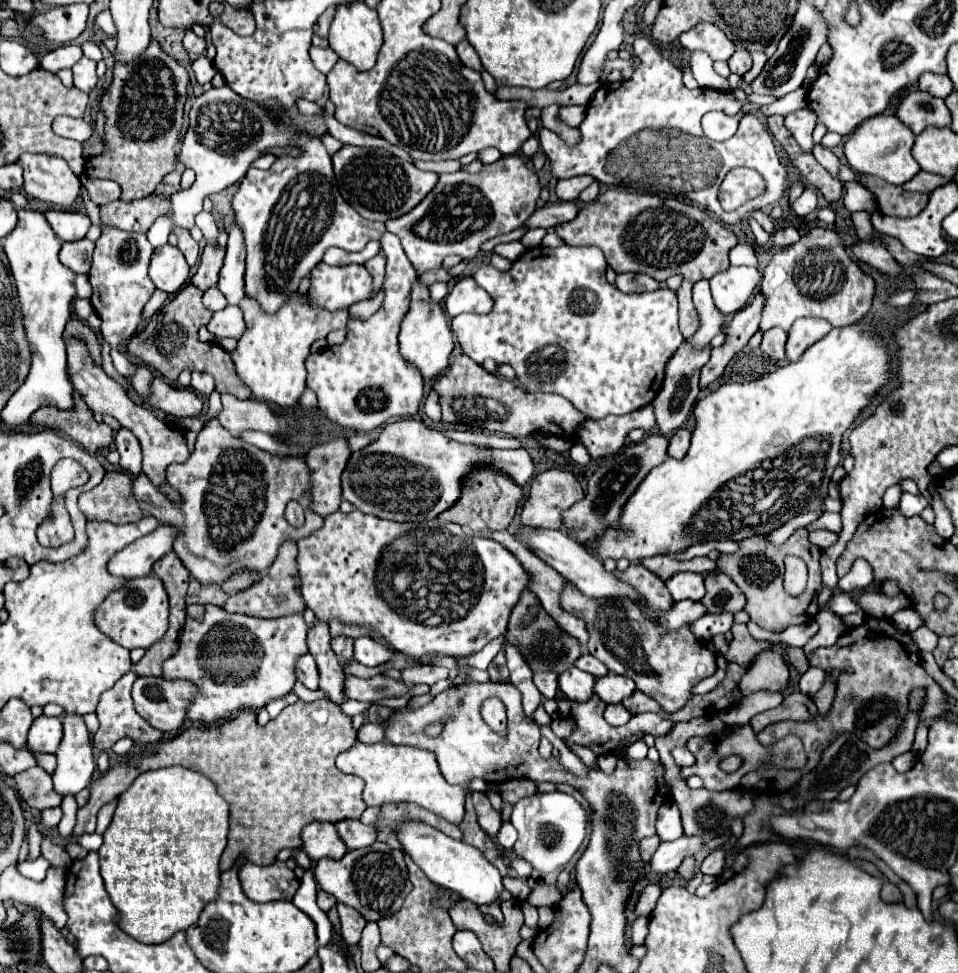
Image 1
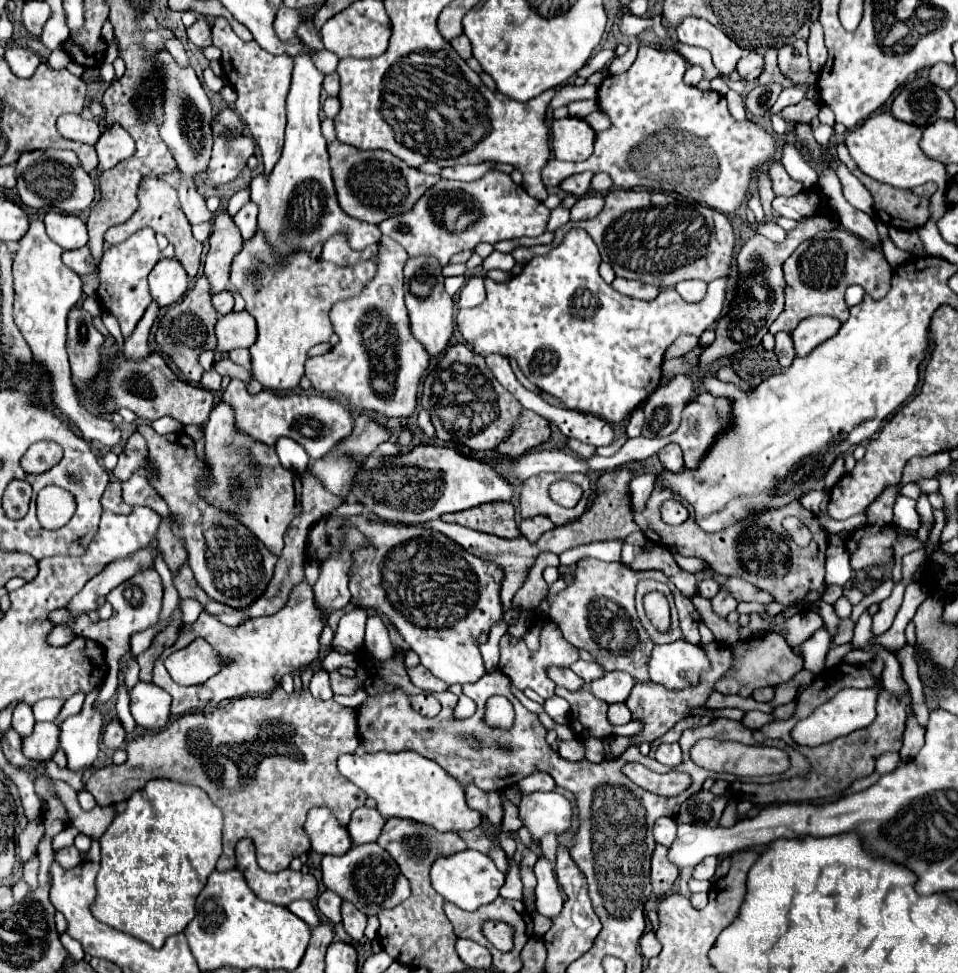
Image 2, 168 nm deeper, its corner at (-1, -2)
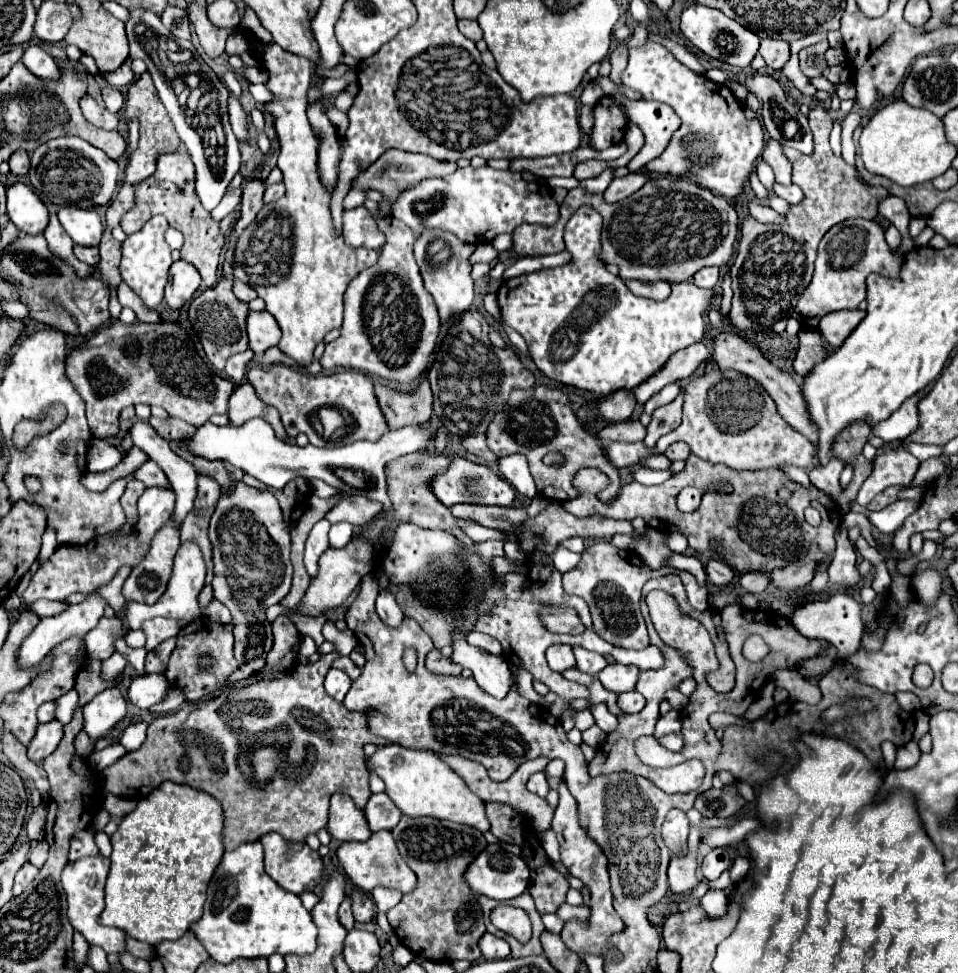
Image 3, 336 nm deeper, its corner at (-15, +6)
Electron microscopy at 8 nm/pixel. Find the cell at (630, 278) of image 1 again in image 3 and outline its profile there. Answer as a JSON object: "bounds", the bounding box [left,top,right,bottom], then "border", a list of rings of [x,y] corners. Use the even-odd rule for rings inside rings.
{"bounds":[626,279,670,301],"border":[[[632,279],[626,285],[634,295],[656,299],[656,301],[664,301],[670,295],[670,283],[668,281],[638,281],[638,279]]]}

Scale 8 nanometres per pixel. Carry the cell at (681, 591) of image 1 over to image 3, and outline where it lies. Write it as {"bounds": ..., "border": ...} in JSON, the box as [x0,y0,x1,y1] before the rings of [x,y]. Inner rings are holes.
{"bounds":[706,559,734,587],"border":[[[720,559],[708,561],[706,575],[708,575],[710,585],[714,585],[714,587],[724,587],[724,585],[728,585],[734,579],[734,571]]]}

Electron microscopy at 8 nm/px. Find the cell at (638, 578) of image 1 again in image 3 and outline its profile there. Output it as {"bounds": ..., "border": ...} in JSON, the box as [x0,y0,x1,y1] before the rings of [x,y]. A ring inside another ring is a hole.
{"bounds":[564,541,708,649],"border":[[[608,541],[590,545],[584,553],[582,553],[582,561],[578,567],[574,567],[572,571],[564,573],[564,591],[568,595],[578,595],[582,597],[592,613],[592,629],[608,643],[622,647],[622,649],[646,649],[650,645],[650,637],[646,631],[646,623],[640,611],[640,593],[642,587],[648,579],[652,577],[660,577],[660,575],[668,575],[668,573],[676,573],[680,575],[680,579],[684,585],[688,599],[692,603],[692,607],[698,611],[706,611],[708,609],[708,589],[700,587],[694,579],[692,573],[688,571],[680,571],[674,567],[660,567],[660,569],[650,569],[646,565],[642,565],[642,561],[638,559],[638,555],[634,551],[624,551],[624,549],[616,549],[612,547]]]}

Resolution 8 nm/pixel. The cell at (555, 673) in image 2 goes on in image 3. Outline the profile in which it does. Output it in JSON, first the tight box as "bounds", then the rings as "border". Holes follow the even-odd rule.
{"bounds":[546,645,576,673],"border":[[[552,645],[552,647],[548,647],[546,659],[548,659],[550,669],[558,671],[558,673],[576,667],[576,659],[574,659],[574,653],[572,653],[572,647],[568,647],[568,645]]]}

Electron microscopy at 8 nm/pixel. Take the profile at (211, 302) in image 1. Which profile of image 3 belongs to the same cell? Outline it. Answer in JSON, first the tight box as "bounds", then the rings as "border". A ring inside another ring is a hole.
{"bounds":[232,281,258,303],"border":[[[234,281],[232,291],[234,291],[234,295],[236,295],[240,301],[244,301],[244,303],[248,303],[248,301],[252,301],[252,299],[256,299],[256,297],[258,297],[258,295],[256,295],[256,291],[254,291],[250,285],[242,283],[242,281]]]}

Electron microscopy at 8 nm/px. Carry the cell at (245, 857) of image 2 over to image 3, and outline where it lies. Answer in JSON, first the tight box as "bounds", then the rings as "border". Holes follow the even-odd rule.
{"bounds":[260,833,324,893],"border":[[[266,833],[260,839],[264,847],[264,865],[266,873],[286,891],[290,893],[304,893],[304,891],[314,891],[322,877],[324,877],[324,863],[318,855],[318,851],[312,851],[308,845],[288,845],[278,833]]]}

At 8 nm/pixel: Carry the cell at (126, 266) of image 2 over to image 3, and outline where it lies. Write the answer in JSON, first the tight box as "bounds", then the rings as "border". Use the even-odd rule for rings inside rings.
{"bounds":[120,215,172,309],"border":[[[162,215],[152,217],[138,233],[132,233],[122,243],[122,263],[120,275],[122,281],[142,299],[148,309],[156,309],[164,299],[164,285],[168,281],[168,269],[172,265],[172,249],[164,239],[168,221]]]}

